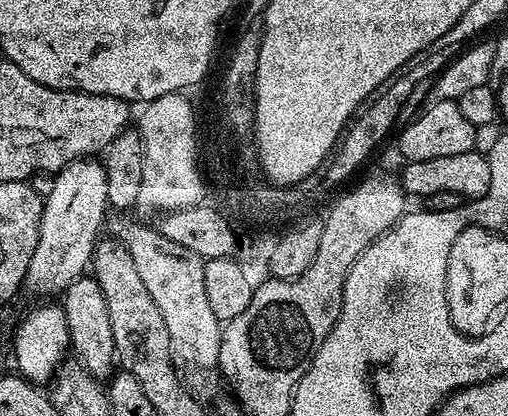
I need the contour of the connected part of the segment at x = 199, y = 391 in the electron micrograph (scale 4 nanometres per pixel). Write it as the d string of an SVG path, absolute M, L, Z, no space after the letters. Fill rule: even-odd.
M108 206L103 217L103 230L110 237L125 242L133 264L169 331L170 356L175 370L195 397L207 400L215 390L216 380L219 380L222 325L210 311L209 300L205 297L204 259L169 240L162 231L135 223L132 216L130 211Z

